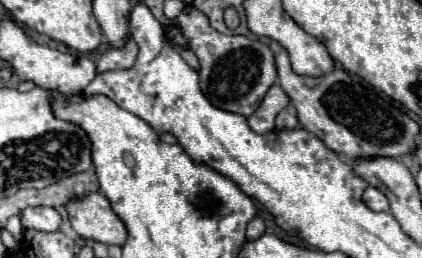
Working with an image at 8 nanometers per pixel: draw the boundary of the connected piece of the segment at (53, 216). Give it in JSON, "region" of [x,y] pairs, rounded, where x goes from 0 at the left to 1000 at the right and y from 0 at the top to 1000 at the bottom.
{"region":[[[69,802],[50,833],[50,864],[64,888],[88,888],[102,903],[130,903],[145,888],[145,833],[121,802]]]}

